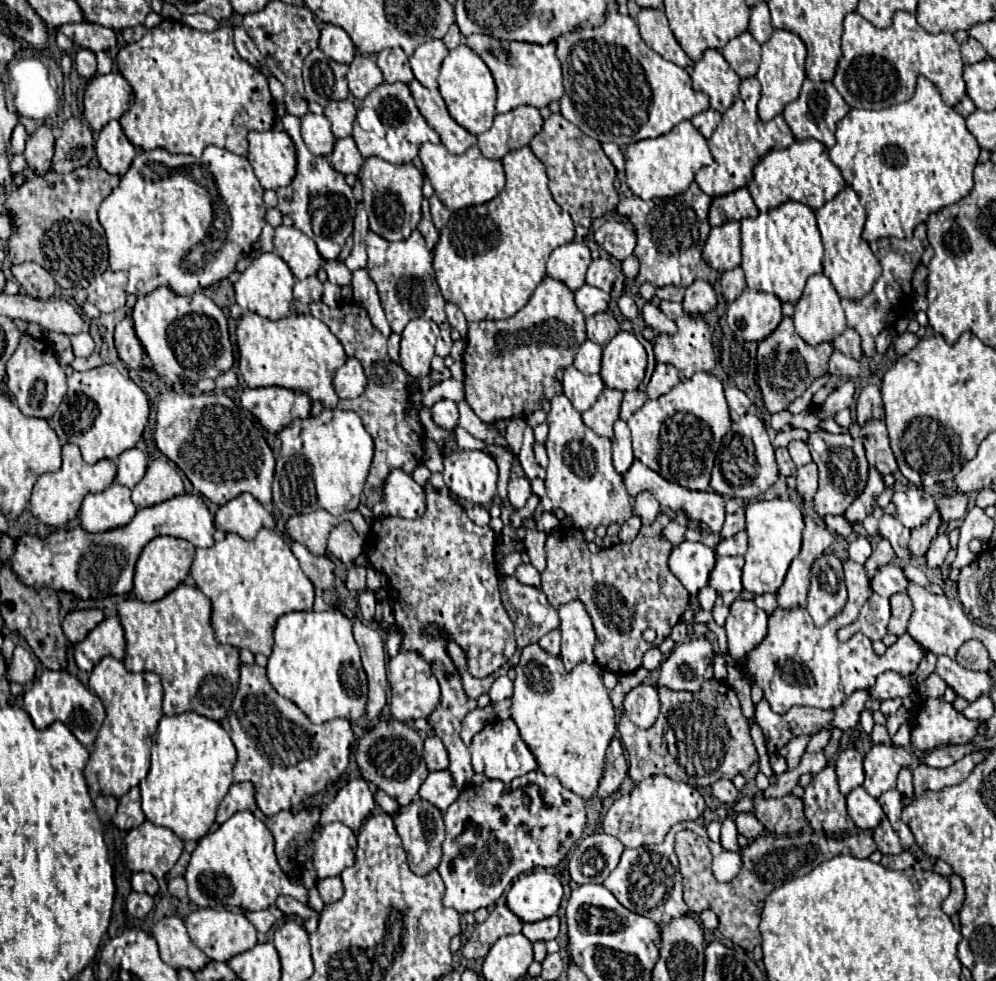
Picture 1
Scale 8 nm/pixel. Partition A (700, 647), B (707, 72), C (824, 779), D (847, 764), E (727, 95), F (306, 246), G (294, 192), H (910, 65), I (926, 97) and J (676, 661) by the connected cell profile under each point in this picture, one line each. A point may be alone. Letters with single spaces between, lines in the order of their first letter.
A J
B E
C
D
F
G
H
I

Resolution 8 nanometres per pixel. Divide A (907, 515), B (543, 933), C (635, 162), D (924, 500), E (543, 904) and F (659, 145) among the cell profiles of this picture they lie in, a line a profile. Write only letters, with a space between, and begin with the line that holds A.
A D
B
C F
E

